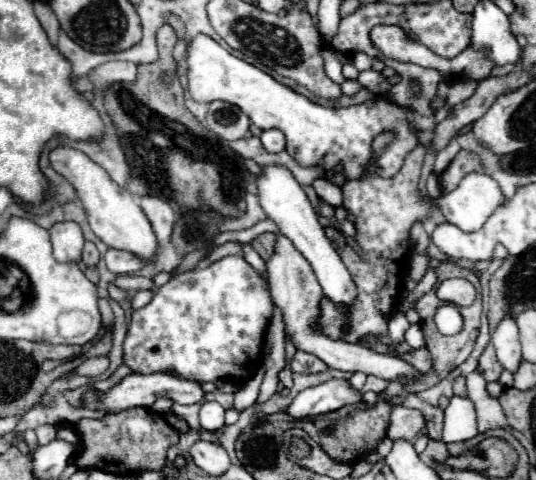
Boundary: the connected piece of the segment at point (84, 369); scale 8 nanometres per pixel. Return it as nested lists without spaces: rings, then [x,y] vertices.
[[[94,356],[94,358],[86,358],[78,368],[76,372],[82,374],[82,376],[100,376],[108,370],[108,364],[106,364],[106,356]]]

